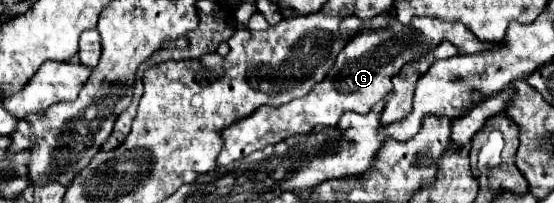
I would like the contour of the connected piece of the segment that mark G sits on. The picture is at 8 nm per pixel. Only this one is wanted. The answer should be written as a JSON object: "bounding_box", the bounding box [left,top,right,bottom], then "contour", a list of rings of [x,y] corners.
{"bounding_box":[218,17,494,167],"contour":[[[392,17],[388,27],[380,27],[376,31],[366,31],[356,35],[352,43],[348,43],[340,51],[326,79],[316,83],[316,87],[312,87],[308,95],[280,107],[262,105],[252,115],[226,127],[222,135],[224,149],[220,151],[218,167],[226,167],[228,163],[244,155],[250,155],[252,151],[264,149],[266,145],[274,145],[290,135],[308,133],[318,125],[336,125],[340,115],[346,111],[368,113],[380,99],[388,95],[388,91],[392,91],[390,79],[404,67],[406,53],[412,57],[420,51],[426,51],[428,47],[440,45],[442,39],[454,43],[460,53],[478,53],[478,51],[486,51],[494,47],[494,43],[480,41],[462,23],[448,23],[434,17],[414,17],[412,25],[402,25],[396,17]]]}

